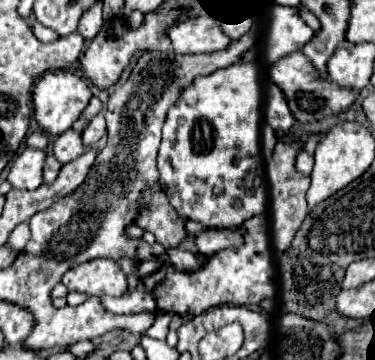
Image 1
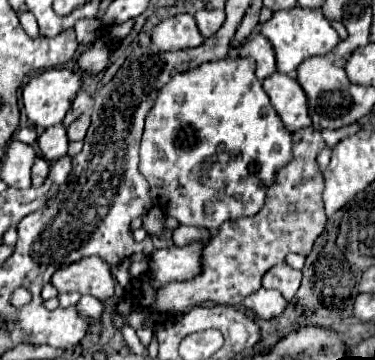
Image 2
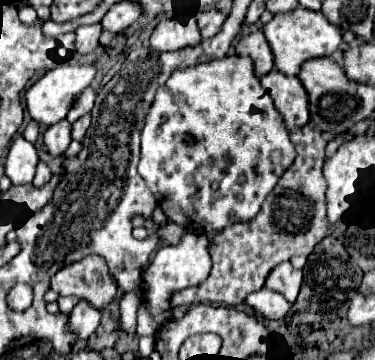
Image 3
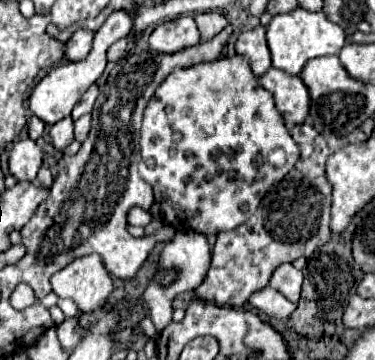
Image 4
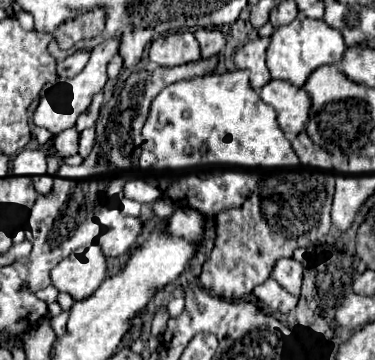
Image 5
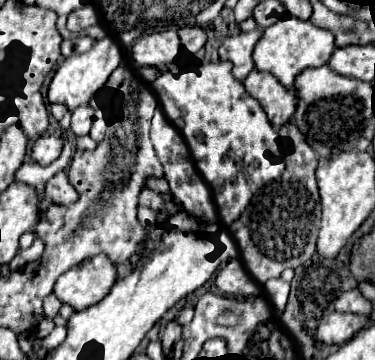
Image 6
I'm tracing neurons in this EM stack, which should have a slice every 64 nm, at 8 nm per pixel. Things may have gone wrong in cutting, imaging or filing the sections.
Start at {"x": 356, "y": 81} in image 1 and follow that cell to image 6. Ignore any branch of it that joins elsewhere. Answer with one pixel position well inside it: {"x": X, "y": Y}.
{"x": 365, "y": 62}

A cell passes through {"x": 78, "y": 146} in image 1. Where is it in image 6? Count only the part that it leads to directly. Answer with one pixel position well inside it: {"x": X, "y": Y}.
{"x": 83, "y": 117}

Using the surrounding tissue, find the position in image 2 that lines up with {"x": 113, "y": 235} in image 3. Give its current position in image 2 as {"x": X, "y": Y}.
{"x": 113, "y": 235}

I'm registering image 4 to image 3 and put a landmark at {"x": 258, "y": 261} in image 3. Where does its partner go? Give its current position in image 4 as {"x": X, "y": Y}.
{"x": 258, "y": 261}

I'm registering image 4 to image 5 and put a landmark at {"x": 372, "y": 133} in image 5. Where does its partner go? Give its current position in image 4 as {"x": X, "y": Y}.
{"x": 371, "y": 121}

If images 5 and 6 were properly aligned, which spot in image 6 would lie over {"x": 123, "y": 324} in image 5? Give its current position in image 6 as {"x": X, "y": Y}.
{"x": 133, "y": 330}

